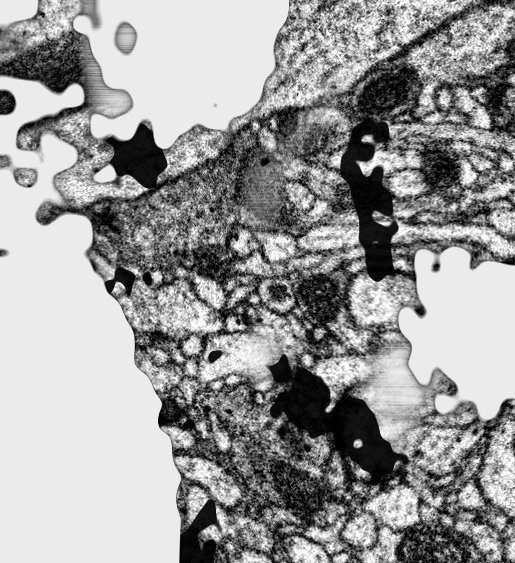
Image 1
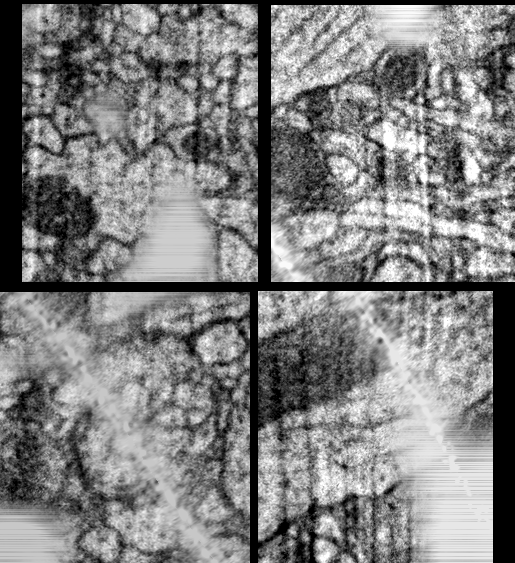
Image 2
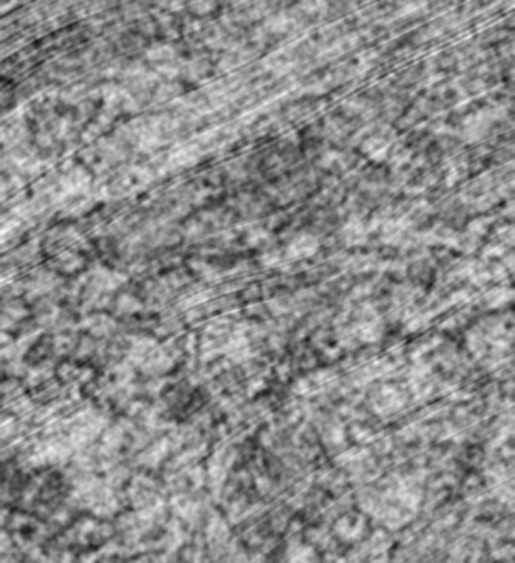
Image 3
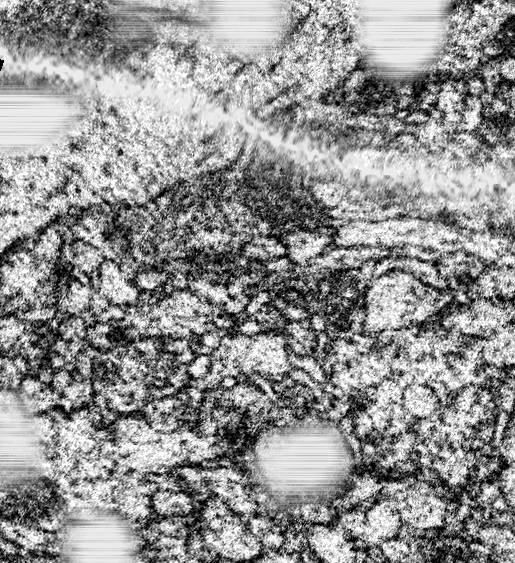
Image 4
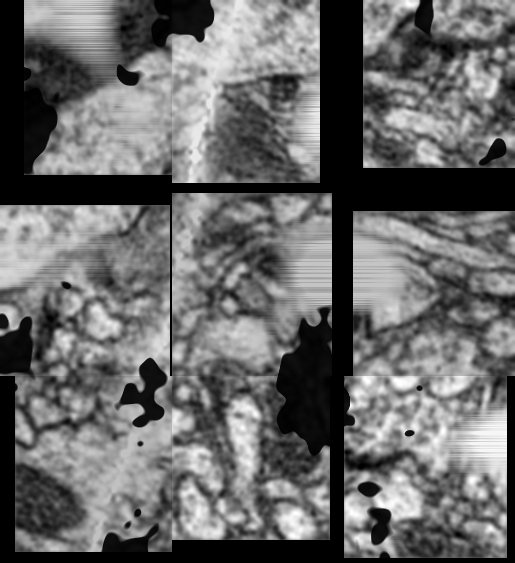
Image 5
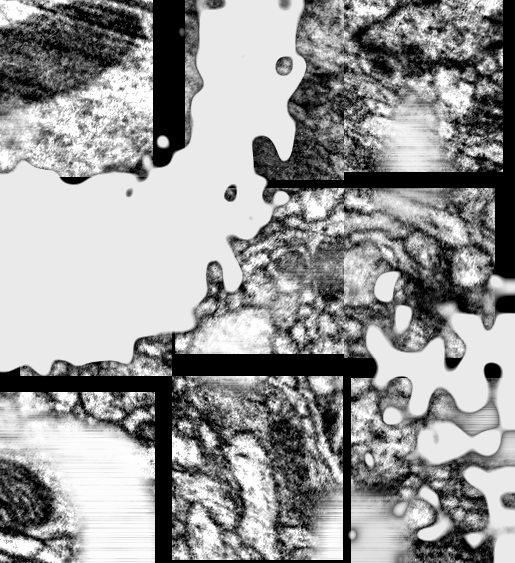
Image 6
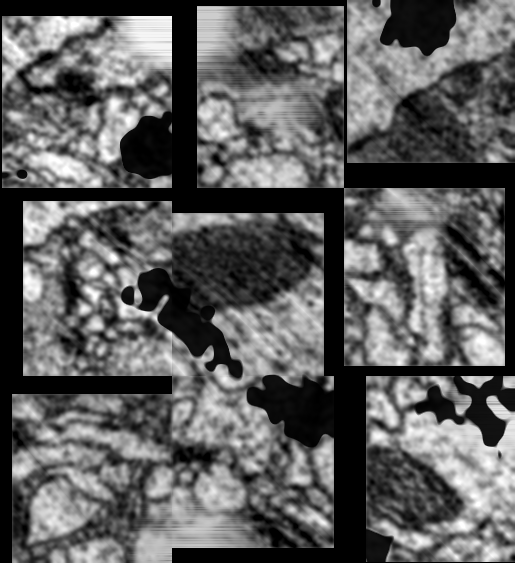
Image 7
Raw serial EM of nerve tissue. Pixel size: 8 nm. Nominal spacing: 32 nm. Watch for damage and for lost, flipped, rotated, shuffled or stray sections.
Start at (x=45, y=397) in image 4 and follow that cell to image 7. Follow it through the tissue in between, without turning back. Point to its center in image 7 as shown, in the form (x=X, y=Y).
(x=406, y=394)

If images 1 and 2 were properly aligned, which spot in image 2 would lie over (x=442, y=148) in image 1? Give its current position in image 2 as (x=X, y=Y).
(x=449, y=137)

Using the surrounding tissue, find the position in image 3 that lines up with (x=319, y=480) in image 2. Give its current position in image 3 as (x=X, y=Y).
(x=61, y=188)

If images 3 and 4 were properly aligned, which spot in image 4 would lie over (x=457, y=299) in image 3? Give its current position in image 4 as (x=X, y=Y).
(x=484, y=307)

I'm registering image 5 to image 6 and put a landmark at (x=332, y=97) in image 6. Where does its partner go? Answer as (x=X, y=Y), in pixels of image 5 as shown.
(x=300, y=95)

